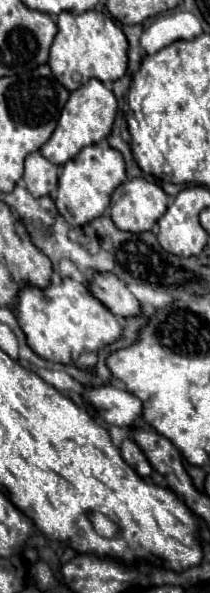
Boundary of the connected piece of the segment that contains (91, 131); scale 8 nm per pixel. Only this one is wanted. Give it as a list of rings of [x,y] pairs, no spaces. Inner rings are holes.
[[[90,79],[86,85],[82,85],[80,89],[70,93],[70,99],[68,99],[66,107],[62,109],[62,115],[60,115],[60,119],[56,123],[56,129],[54,129],[52,137],[44,143],[40,153],[48,161],[52,161],[54,165],[64,165],[82,147],[98,143],[100,139],[104,139],[110,133],[114,117],[116,117],[116,109],[118,109],[118,105],[116,105],[114,93],[110,89],[106,89],[102,81]]]

